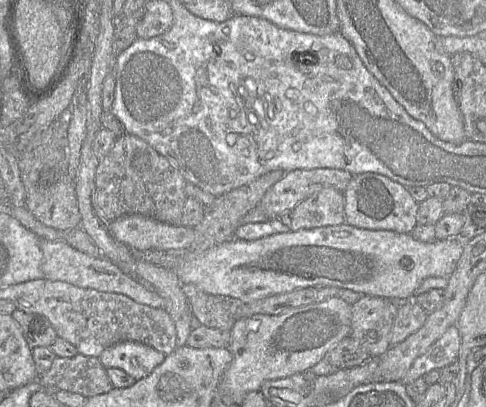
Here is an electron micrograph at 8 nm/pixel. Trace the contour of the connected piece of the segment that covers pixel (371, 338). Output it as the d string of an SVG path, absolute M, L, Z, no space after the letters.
M362 295L352 305L349 336L357 340L370 358L379 358L391 347L390 338L399 304L389 298Z

